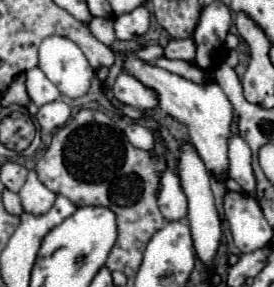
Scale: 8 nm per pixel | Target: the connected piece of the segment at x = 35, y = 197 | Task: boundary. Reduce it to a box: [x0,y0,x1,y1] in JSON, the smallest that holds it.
[19,170,55,214]

